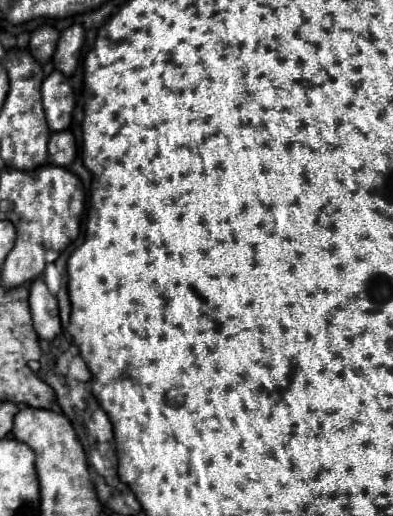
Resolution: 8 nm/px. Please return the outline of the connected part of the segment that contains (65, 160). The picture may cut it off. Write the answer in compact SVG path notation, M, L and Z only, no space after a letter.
M54 131L50 135L48 143L48 161L60 167L68 167L74 161L76 155L76 145L74 145L74 135L66 131Z

